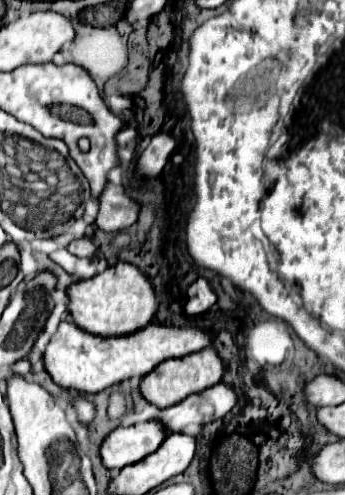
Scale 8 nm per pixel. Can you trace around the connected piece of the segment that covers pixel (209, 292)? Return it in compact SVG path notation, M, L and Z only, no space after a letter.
M197 278L189 290L187 290L187 304L185 304L185 312L189 316L197 316L207 312L213 304L217 302L217 294L213 292L213 288L209 286L209 282L205 278Z

